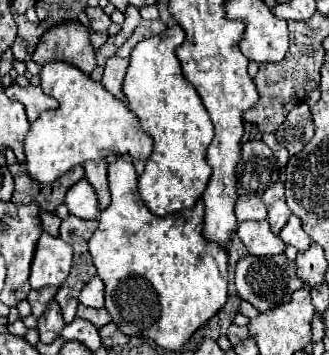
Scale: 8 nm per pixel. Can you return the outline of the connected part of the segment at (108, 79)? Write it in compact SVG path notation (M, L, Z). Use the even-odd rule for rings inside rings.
M111 57L105 65L105 73L103 73L103 87L107 91L111 91L115 97L119 97L121 101L125 99L125 95L121 93L123 91L123 77L125 77L125 69L127 69L127 61L121 59L121 57Z

